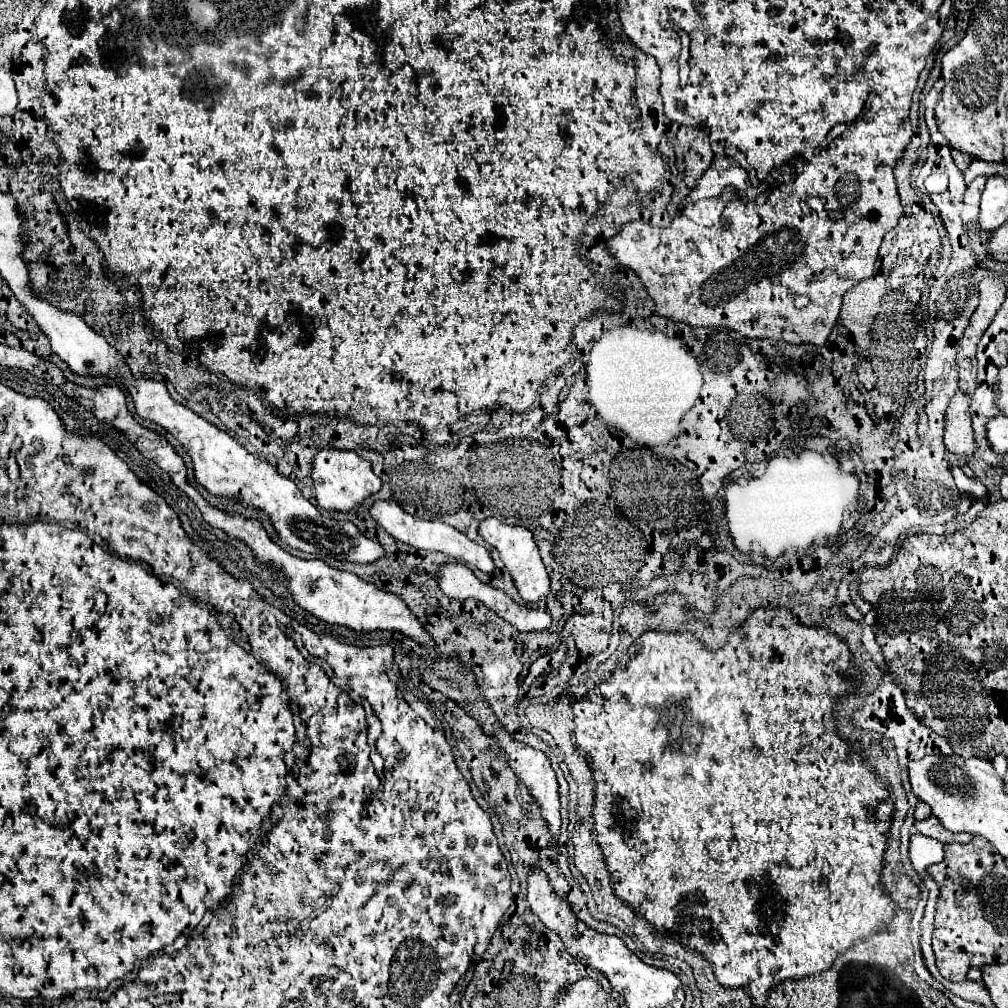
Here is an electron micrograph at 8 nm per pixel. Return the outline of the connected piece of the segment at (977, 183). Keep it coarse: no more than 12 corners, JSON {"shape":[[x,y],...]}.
{"shape":[[987,177],[977,179],[965,189],[963,203],[979,205]]}

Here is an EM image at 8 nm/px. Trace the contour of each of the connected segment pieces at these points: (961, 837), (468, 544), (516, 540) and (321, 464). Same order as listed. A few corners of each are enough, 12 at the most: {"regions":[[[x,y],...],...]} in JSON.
{"regions":[[[935,817],[915,823],[915,831],[945,843],[969,843],[969,833],[945,831]],[[373,501],[379,527],[415,549],[447,553],[483,573],[489,551],[443,521]],[[483,519],[479,535],[499,551],[525,603],[549,595],[531,531]],[[321,449],[311,471],[317,503],[351,511],[381,489],[355,451]]]}

